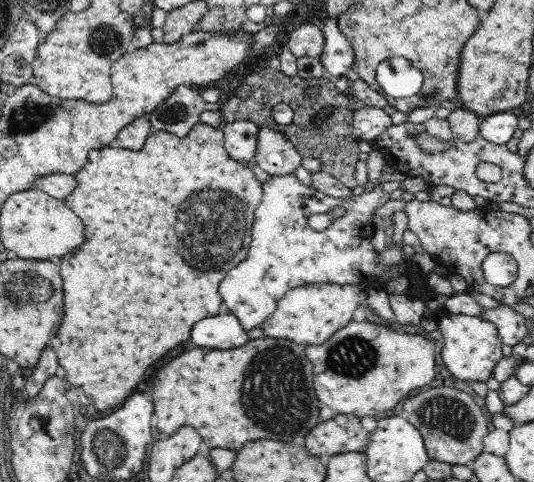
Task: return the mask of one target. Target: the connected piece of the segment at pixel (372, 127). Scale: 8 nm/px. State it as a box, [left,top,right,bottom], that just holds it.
[353,106,392,141]

